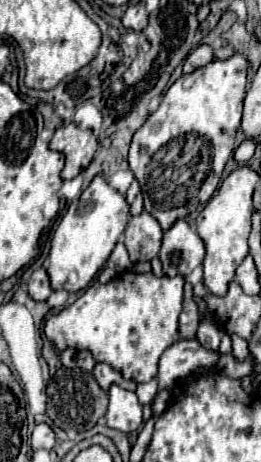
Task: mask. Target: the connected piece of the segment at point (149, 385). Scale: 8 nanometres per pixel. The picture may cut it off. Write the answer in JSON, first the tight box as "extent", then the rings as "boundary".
{"extent":[136,378,158,406],"boundary":[[[152,378],[150,382],[138,384],[138,390],[136,390],[136,394],[138,394],[138,398],[140,398],[140,404],[142,404],[142,406],[144,406],[144,404],[150,404],[150,402],[154,400],[156,392],[158,392],[158,388],[156,388],[156,378]]]}

